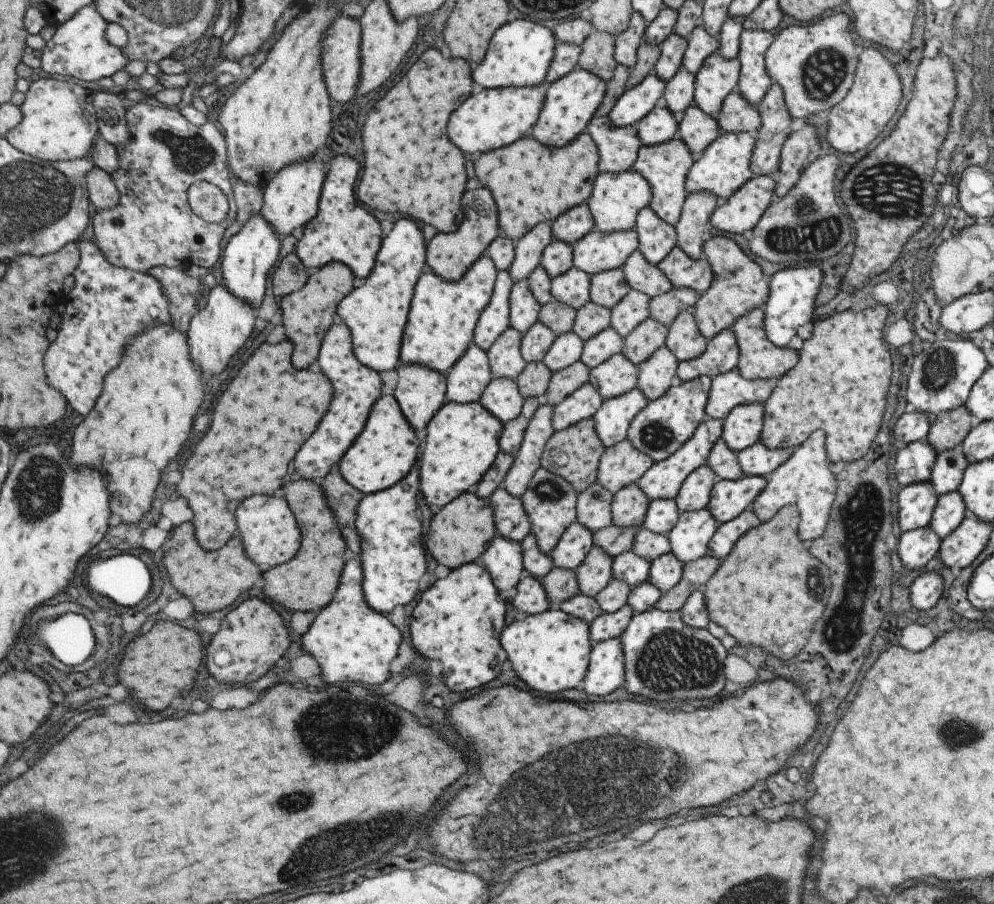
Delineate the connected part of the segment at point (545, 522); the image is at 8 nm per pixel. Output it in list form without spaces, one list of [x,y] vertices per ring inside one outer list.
[[[541,466],[533,473],[525,492],[520,496],[536,545],[546,555],[557,544],[563,531],[576,520],[576,496],[576,490],[564,478],[546,471]]]

